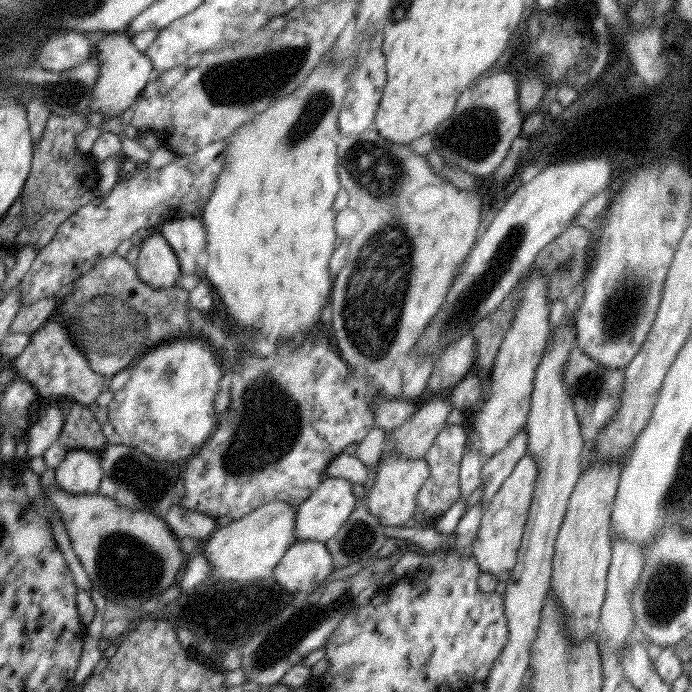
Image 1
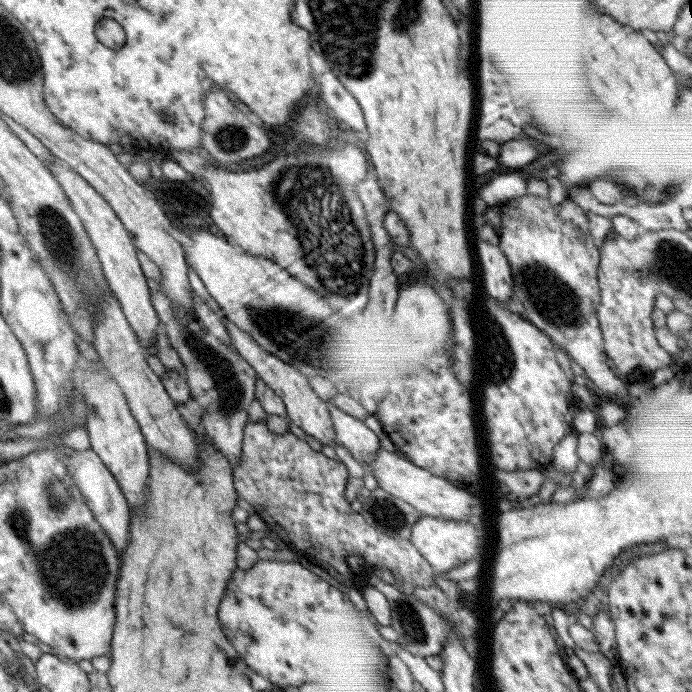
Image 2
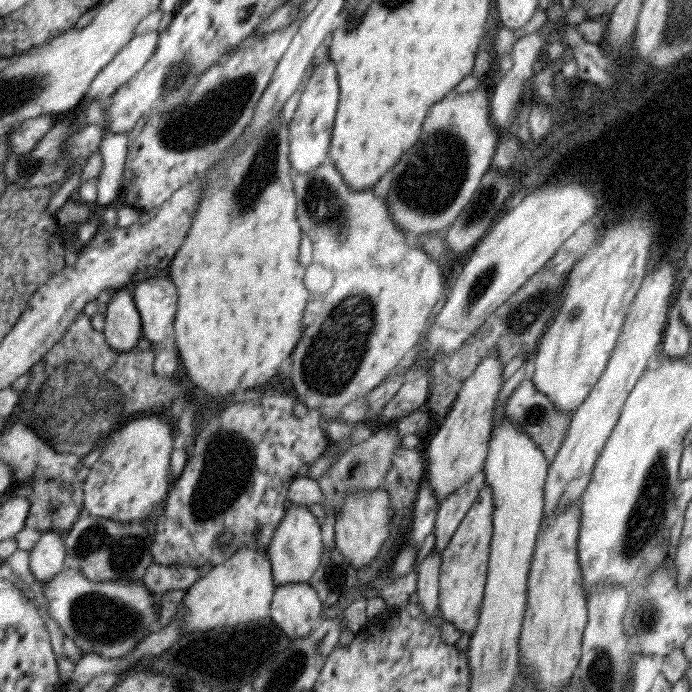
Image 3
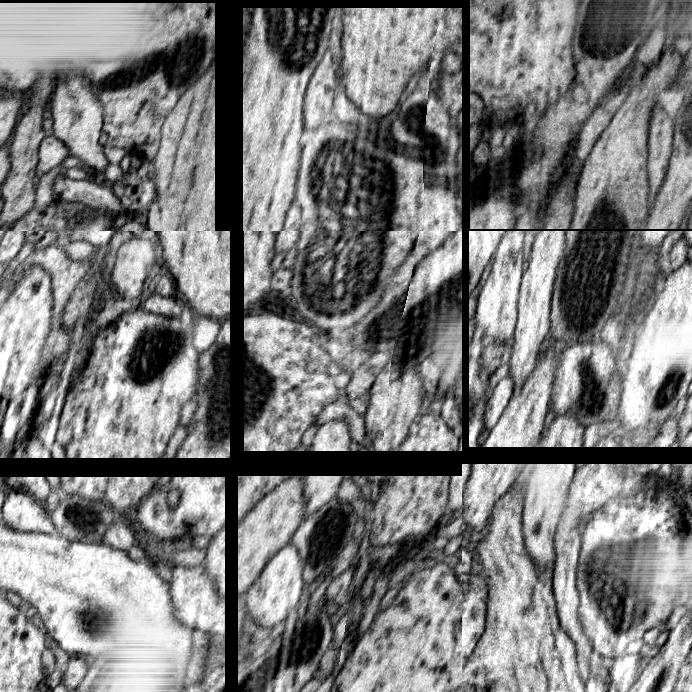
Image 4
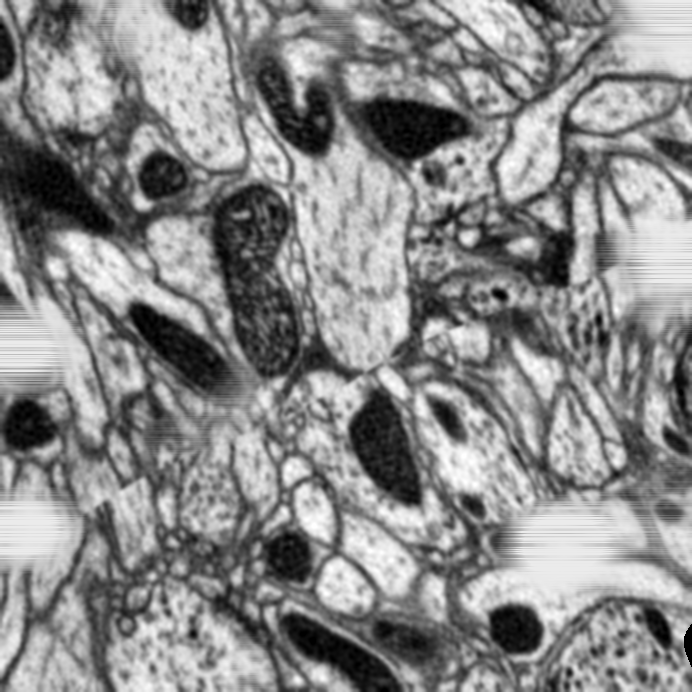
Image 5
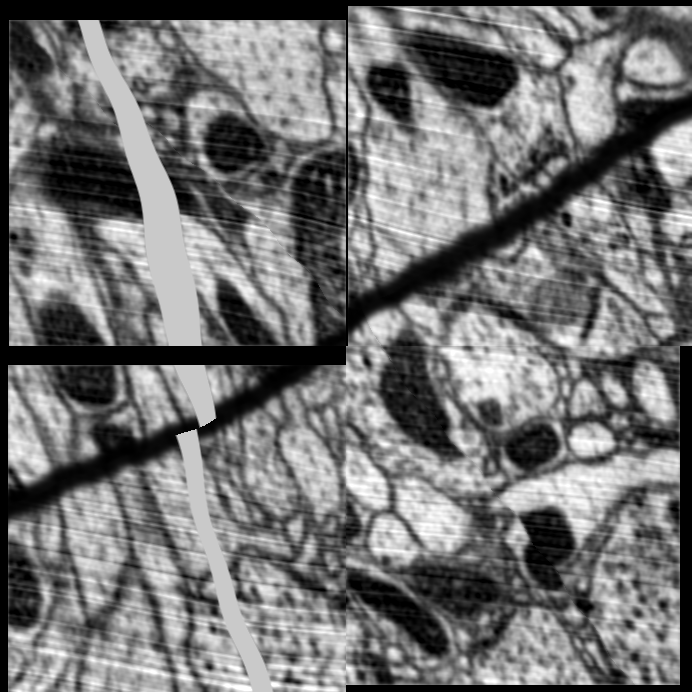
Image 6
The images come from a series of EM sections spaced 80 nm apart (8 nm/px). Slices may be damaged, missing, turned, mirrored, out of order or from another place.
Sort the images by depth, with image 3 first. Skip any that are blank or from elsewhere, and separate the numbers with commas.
3, 1, 6, 5, 4, 2

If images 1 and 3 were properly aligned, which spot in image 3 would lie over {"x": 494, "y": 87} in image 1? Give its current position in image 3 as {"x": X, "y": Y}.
{"x": 459, "y": 111}

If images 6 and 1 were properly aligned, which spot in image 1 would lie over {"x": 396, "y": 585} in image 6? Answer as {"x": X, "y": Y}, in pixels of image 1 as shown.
{"x": 299, "y": 608}

